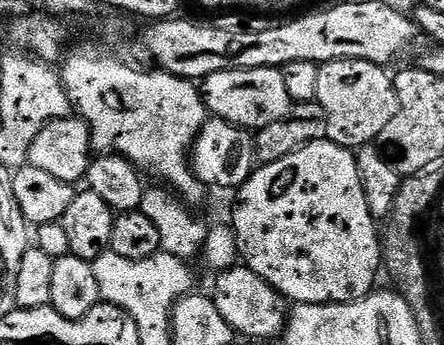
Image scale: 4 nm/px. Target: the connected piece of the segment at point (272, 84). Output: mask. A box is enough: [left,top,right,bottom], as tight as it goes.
[201,68,293,130]

